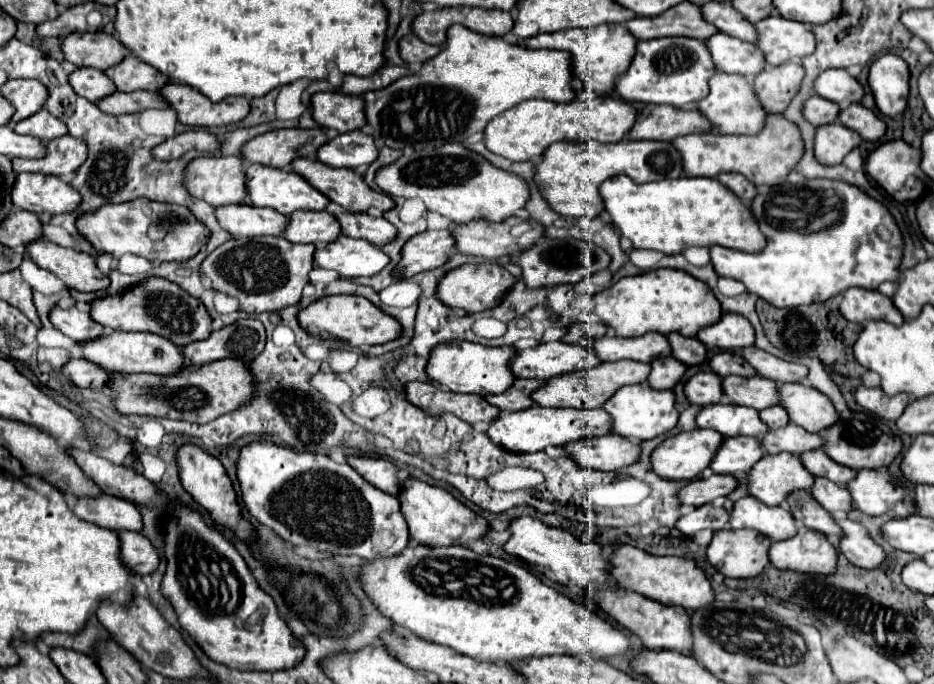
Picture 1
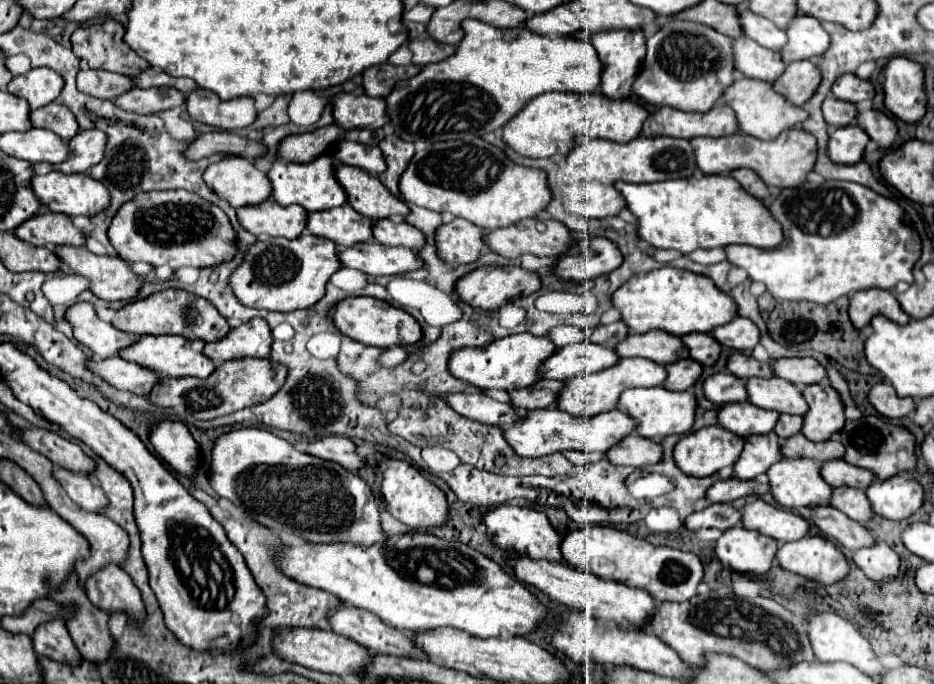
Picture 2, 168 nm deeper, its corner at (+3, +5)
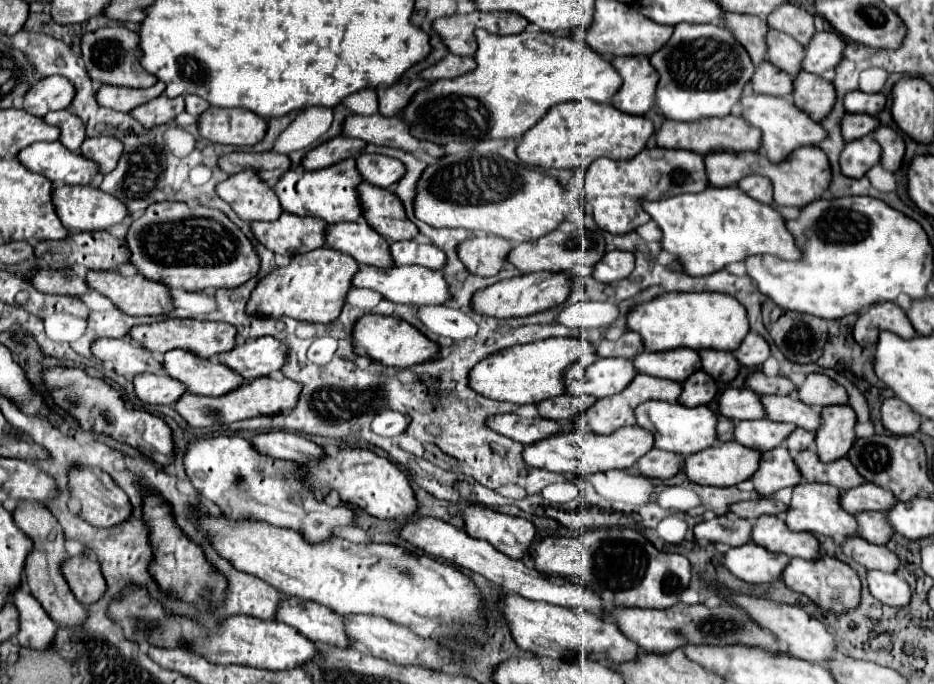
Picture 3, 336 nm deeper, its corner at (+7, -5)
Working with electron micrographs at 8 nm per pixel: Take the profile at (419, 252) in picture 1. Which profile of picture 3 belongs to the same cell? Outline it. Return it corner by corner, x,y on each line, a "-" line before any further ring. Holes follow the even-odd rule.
477,235
457,245
457,255
469,273
489,277
497,275
501,265
505,263
507,251
511,251
511,243
493,235

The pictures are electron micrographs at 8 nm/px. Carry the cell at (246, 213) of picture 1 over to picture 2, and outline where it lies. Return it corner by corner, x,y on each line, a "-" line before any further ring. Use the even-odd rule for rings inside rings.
267,199
261,205
239,207
237,217
241,225
253,235
271,235
297,239
307,227
307,211
299,205
277,205
277,201

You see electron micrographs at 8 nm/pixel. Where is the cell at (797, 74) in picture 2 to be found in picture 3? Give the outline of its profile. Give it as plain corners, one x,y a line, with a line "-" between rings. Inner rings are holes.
799,71
793,79
793,103
801,111
805,111
811,119
821,121
829,107
833,107
835,91
833,85
819,75

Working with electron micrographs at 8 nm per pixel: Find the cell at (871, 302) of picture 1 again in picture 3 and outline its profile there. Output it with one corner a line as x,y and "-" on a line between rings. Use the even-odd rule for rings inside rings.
889,301
875,303
859,315
853,327
853,339
861,347
869,347
877,343
879,331
891,331
903,339
911,339
915,335
915,329
909,323
905,311

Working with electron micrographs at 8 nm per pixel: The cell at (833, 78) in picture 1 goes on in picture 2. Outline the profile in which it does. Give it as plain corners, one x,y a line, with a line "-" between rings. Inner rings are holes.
847,73
839,77
833,85
833,95
837,99
849,101
849,103
859,103
863,99
873,99
875,97
875,87
871,81
863,81
853,73

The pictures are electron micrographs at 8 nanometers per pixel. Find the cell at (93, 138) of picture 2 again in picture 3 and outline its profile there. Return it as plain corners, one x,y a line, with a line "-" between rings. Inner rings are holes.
93,137
93,139
85,139
79,155
91,159
97,167
99,173
109,173
113,171
113,167
117,165
117,159
121,157
121,141
113,139
113,137

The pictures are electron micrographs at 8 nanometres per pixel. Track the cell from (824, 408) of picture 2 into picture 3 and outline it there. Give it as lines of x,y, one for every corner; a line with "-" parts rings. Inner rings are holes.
829,405
821,407
821,425
815,431
817,455
821,461
829,463
843,457
853,445
855,431
855,411
849,405

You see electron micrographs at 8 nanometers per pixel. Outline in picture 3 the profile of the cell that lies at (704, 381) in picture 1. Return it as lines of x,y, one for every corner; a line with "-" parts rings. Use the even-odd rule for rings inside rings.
725,389
719,395
719,413
731,421
765,417
759,395
749,389

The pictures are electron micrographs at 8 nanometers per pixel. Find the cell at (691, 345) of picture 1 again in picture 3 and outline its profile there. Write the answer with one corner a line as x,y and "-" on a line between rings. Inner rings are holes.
699,349
697,351
701,357
701,369
709,373
715,381
731,381
737,371
737,359
733,357
731,351
717,351
717,349

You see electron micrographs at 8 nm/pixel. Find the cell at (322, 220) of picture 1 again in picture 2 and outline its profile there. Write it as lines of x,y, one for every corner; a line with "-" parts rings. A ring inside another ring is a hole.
341,205
329,211
309,213
307,231
335,241
339,249
349,249
351,245
371,241
373,225
375,221
357,213
351,205

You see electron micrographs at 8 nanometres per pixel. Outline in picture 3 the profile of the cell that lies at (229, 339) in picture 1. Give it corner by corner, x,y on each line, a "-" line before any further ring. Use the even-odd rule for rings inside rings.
275,337
249,339
219,355
221,363
237,371
245,381
277,373
285,363
285,345

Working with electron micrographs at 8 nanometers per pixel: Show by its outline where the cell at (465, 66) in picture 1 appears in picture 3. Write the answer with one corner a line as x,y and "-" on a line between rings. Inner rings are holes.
485,29
475,31
477,53
473,55
477,67
455,79
439,79
429,87
417,91
409,105
401,111
401,119
409,125
409,133
419,141
429,141
435,145
447,145
449,141
459,141
467,145
477,145
487,139
519,137
529,127
533,127
549,107
565,101
609,101
609,95
621,87
621,77
613,71
613,65
599,57
587,43
575,41
573,37
555,37
551,33
517,33
517,35
493,35
-
529,39
543,41
553,47
551,53
537,53
527,47

